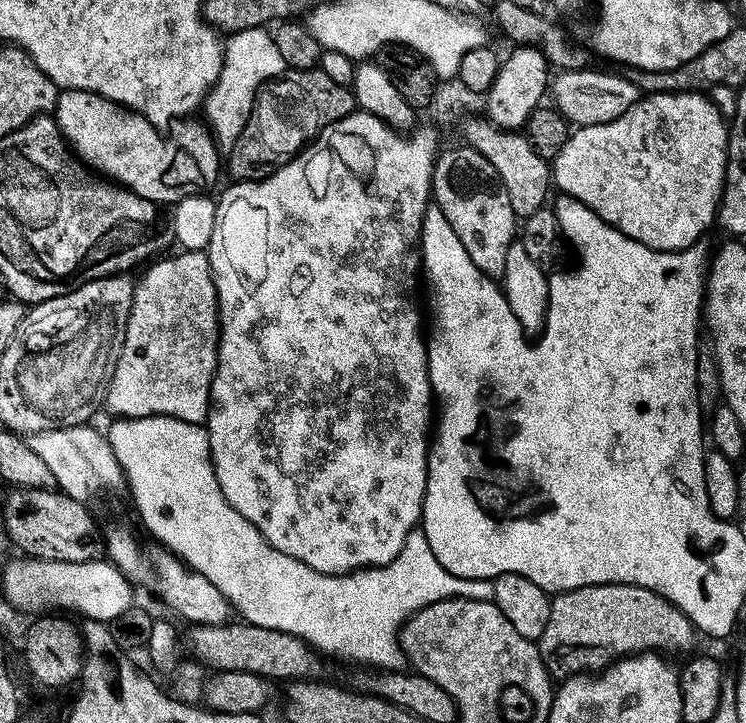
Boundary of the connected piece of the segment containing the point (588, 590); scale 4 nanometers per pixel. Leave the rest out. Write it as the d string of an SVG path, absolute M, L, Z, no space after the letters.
M587 584L552 596L550 622L542 630L538 647L549 676L567 678L599 674L617 660L641 652L691 653L696 636L698 630L687 614L649 588L633 584Z

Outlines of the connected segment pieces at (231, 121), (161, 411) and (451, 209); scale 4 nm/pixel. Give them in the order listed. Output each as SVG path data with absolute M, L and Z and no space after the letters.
M247 28L227 37L220 77L216 79L216 85L206 97L208 118L212 122L210 128L221 145L229 146L234 143L250 118L262 85L279 77L285 68L282 54L278 54L278 46L274 46L272 41L271 31L264 28Z
M183 250L177 253L177 256L165 255L149 263L148 273L136 284L126 326L126 342L122 346L112 381L108 383L106 408L113 412L113 417L173 416L176 420L198 425L207 421L208 399L220 353L220 300L216 297L207 255Z
M467 146L448 148L436 157L432 168L432 195L434 206L446 214L446 222L458 234L470 262L486 275L503 277L506 254L518 236L518 217L510 194L494 166L478 150Z

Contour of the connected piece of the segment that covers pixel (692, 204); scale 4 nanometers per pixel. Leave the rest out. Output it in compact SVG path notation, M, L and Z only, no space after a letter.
M703 91L686 92L653 92L645 95L622 118L614 118L614 122L606 122L598 126L577 127L569 135L566 146L558 155L551 157L550 160L550 180L553 185L557 184L560 192L575 192L581 200L588 201L596 208L600 215L608 217L613 224L618 224L624 228L625 232L632 233L639 240L645 240L648 244L658 247L663 254L669 252L683 252L685 248L691 248L693 244L701 239L700 236L707 230L718 216L720 207L720 195L724 193L724 179L726 178L726 162L728 161L728 130L729 125L723 114L713 106L711 100Z

